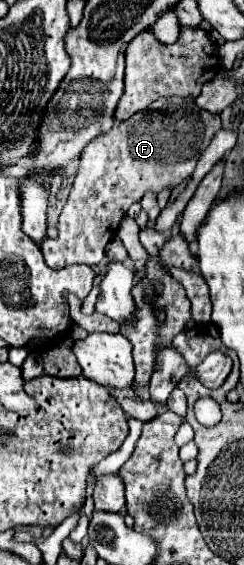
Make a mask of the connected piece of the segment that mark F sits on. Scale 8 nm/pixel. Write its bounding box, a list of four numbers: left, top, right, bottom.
[40,96,222,268]

